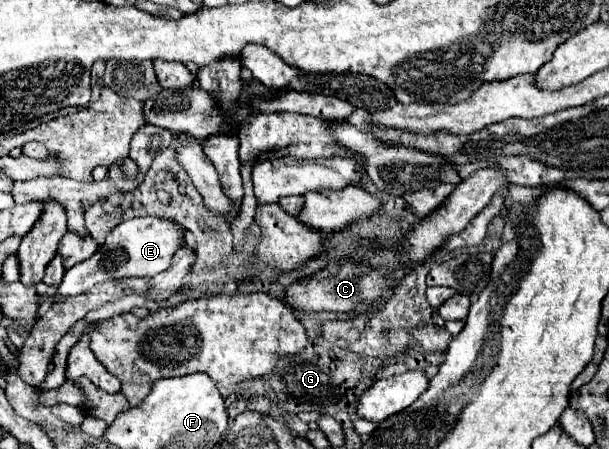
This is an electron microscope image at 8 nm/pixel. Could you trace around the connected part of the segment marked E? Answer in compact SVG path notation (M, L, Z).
M143 216L131 218L117 224L109 234L105 244L93 254L93 258L73 266L61 286L57 288L59 296L79 296L95 284L105 280L123 280L123 278L151 278L169 268L173 254L185 242L185 230L181 224L161 216Z

